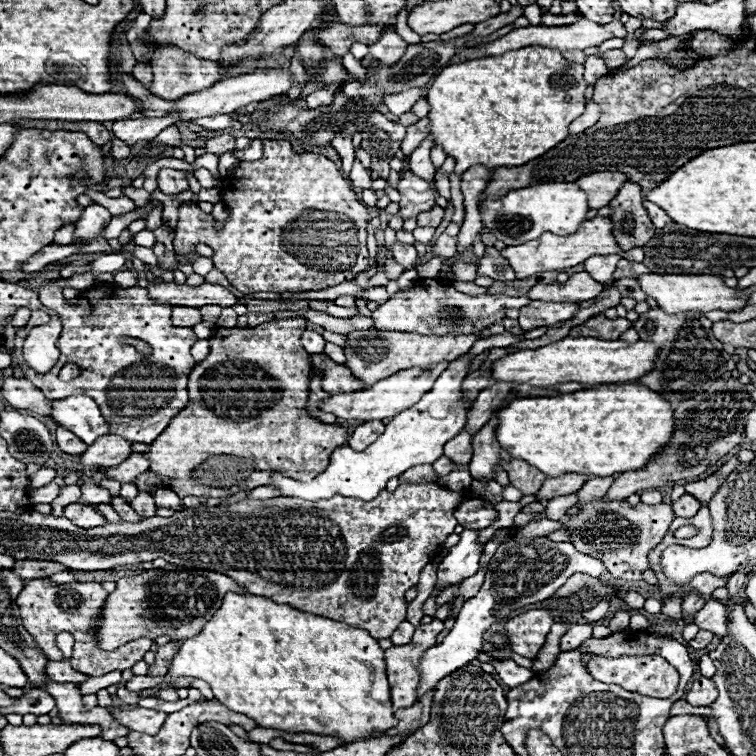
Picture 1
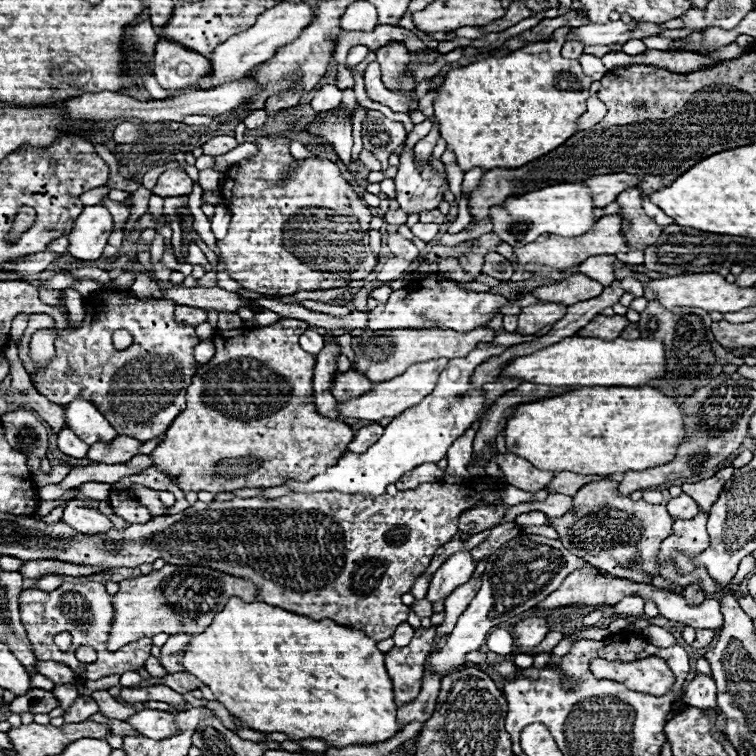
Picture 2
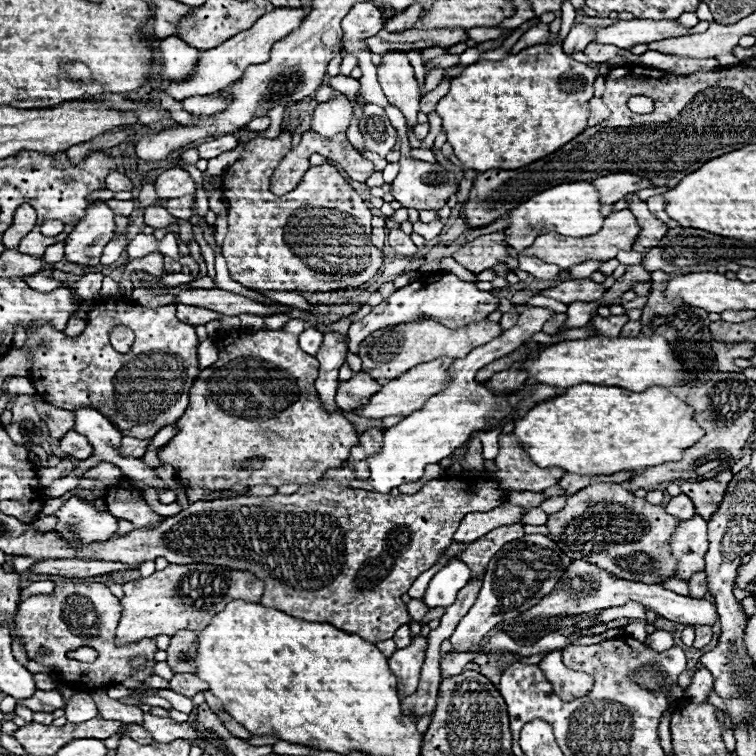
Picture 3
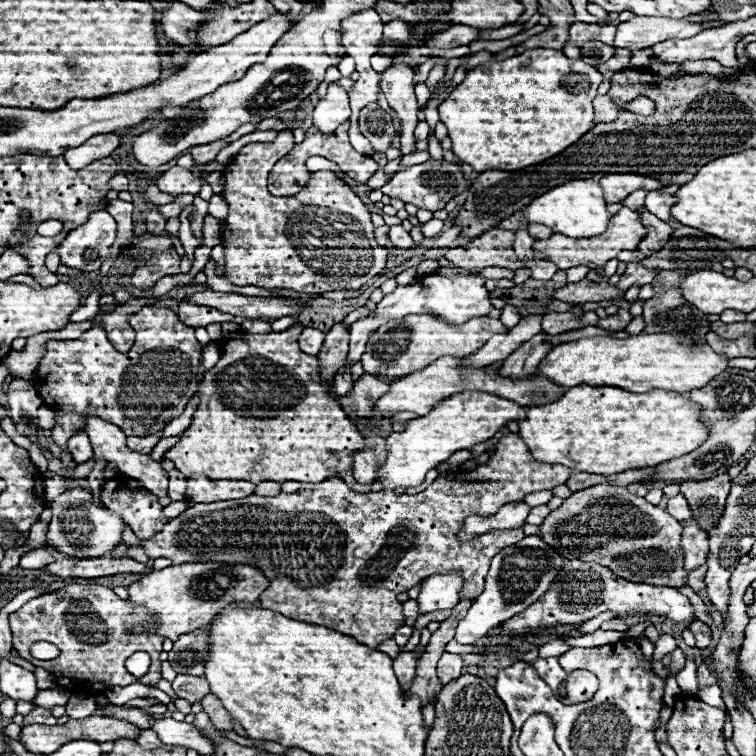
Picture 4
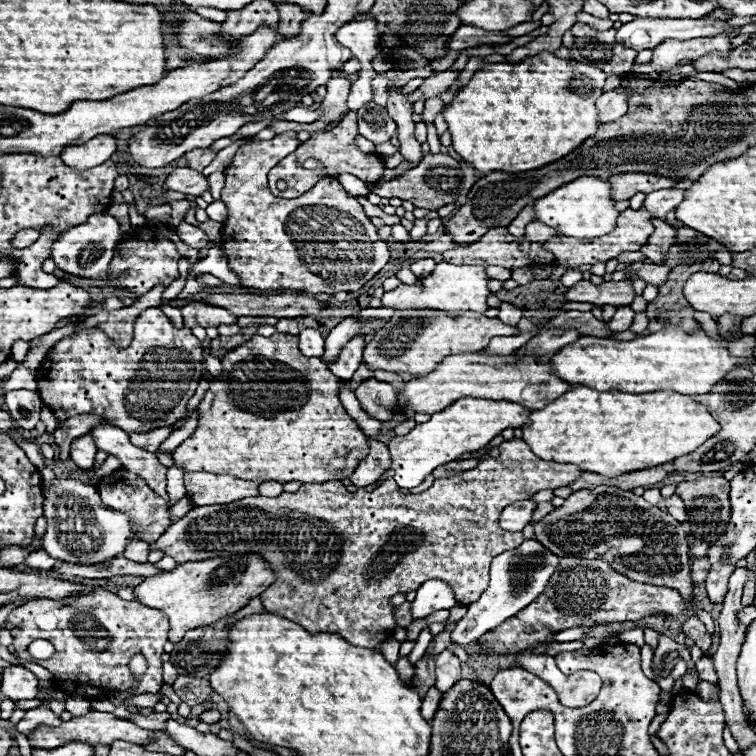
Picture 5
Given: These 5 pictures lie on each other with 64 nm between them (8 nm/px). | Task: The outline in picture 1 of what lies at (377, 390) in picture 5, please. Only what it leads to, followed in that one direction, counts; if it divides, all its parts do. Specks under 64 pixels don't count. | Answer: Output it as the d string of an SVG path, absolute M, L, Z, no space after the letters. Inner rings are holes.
M312 354L312 368L324 368L322 388L330 394L350 394L352 390L364 390L364 382L354 378L354 374L346 366L338 366L334 360L324 354Z

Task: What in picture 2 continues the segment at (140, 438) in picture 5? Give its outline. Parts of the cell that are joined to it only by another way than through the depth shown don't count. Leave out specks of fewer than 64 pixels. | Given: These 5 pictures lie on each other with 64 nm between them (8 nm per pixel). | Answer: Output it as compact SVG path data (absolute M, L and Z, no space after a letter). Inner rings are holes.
M118 436L116 442L110 444L96 444L90 446L88 460L92 462L104 462L104 464L118 464L118 462L128 462L136 454L140 454L142 442L130 436Z

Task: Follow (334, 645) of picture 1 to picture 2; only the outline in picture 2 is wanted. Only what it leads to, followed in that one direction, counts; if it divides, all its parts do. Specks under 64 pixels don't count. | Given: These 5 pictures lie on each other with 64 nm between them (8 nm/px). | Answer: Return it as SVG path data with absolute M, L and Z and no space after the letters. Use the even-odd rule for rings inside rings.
M230 598L226 608L214 616L214 622L198 636L192 638L188 644L188 652L184 654L184 672L194 674L198 680L202 680L216 696L218 702L222 702L232 716L236 716L240 722L246 724L250 730L258 732L282 732L290 740L304 740L304 738L322 738L330 748L346 748L346 746L370 746L370 744L380 744L396 736L398 732L404 730L404 724L396 720L396 702L394 702L394 688L392 680L386 672L384 666L384 654L376 648L376 642L364 636L360 630L352 630L346 626L340 626L332 620L312 620L306 616L292 614L288 610L280 610L276 606L264 604L264 602L244 602L240 598Z

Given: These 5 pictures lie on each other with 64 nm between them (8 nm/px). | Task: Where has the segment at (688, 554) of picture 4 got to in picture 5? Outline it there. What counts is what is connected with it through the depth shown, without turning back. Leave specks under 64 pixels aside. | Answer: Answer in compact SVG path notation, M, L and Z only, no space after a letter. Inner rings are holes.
M692 534L688 536L688 546L690 546L692 558L702 558L702 556L706 556L706 552L708 552L708 544L706 544L704 540L696 540Z

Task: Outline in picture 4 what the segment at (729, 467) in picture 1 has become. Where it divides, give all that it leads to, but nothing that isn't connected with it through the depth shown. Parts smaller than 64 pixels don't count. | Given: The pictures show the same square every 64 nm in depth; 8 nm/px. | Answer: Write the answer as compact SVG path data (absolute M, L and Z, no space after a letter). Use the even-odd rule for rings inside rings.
M720 474L710 480L680 484L680 494L688 500L692 508L692 518L696 518L702 530L706 532L710 532L710 528L716 526L716 522L720 520L728 492L730 492L728 474Z

